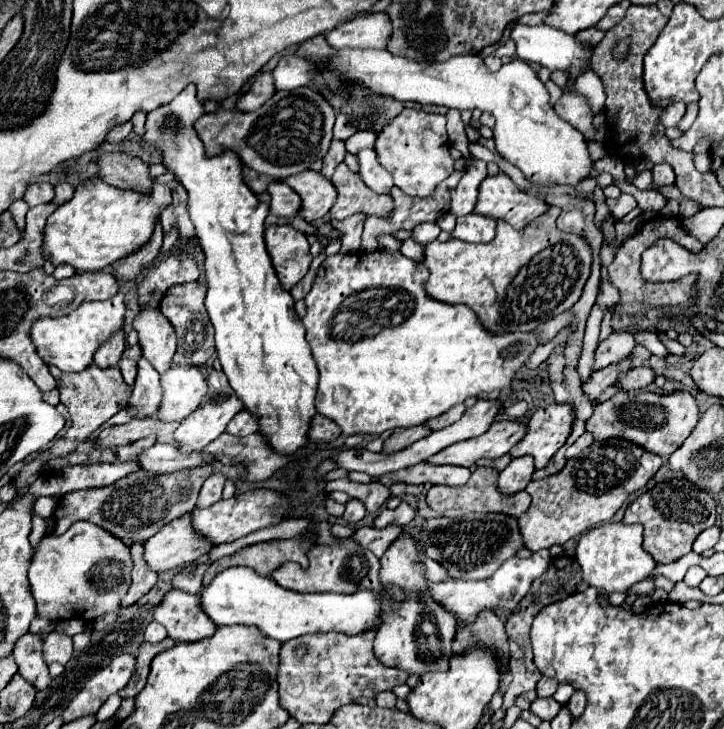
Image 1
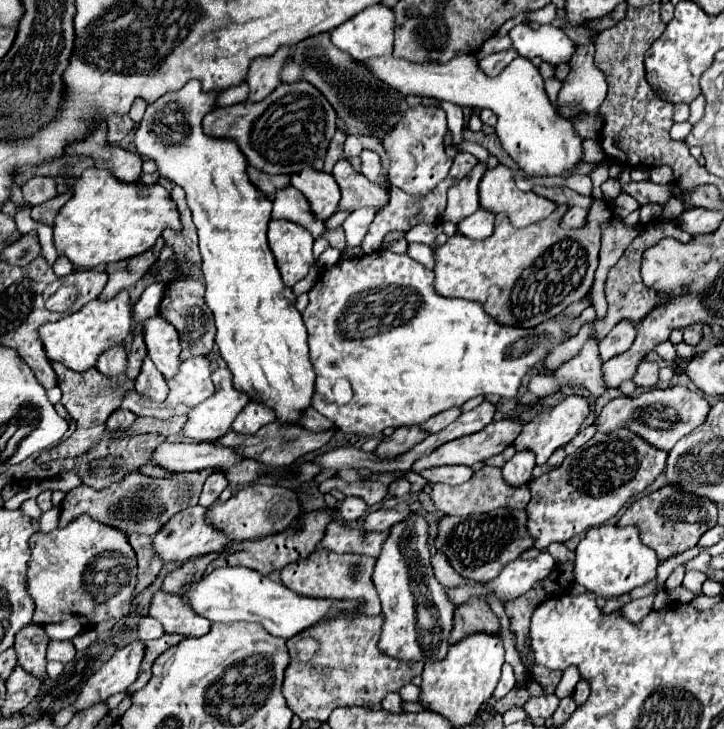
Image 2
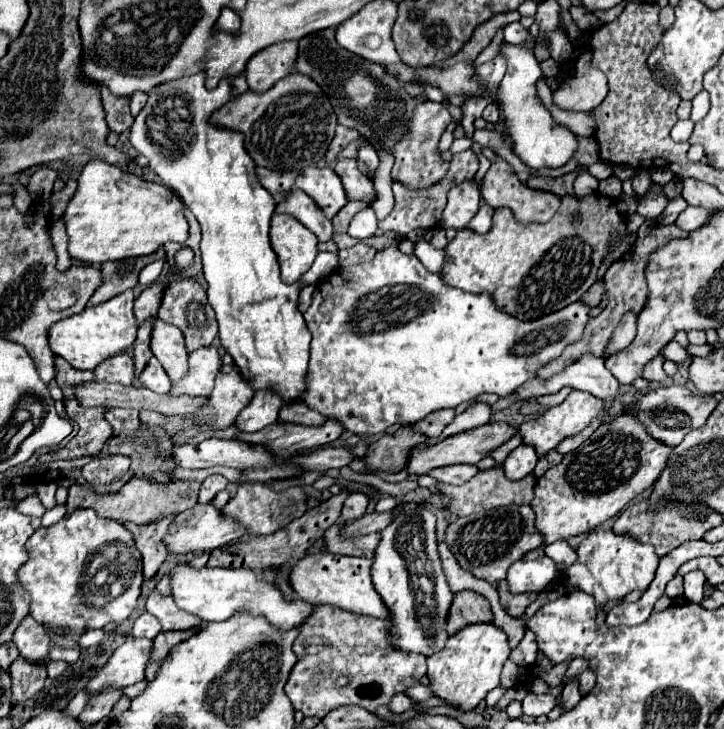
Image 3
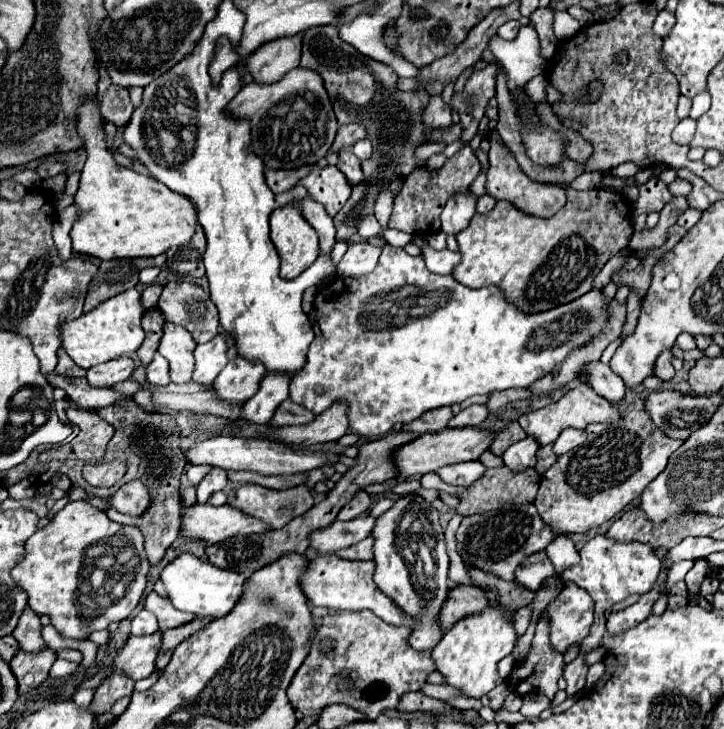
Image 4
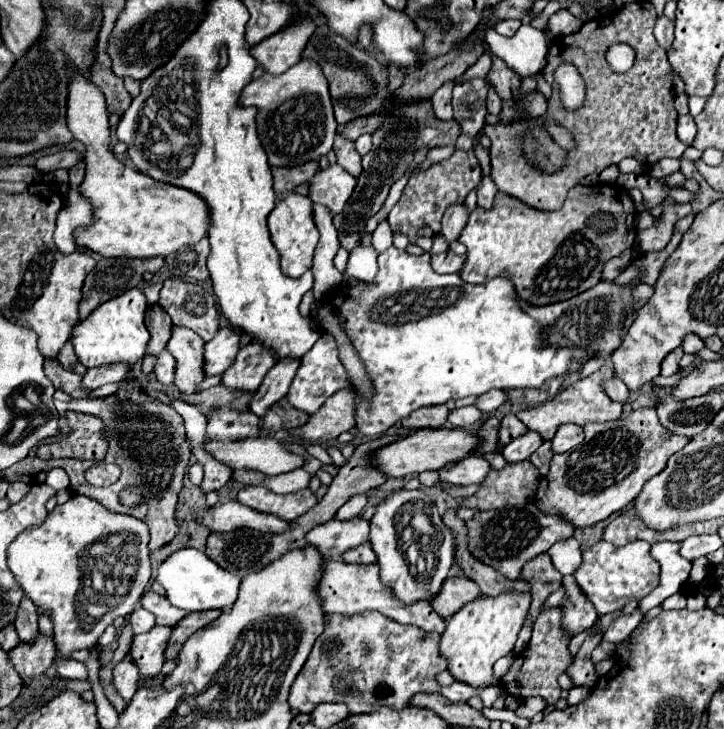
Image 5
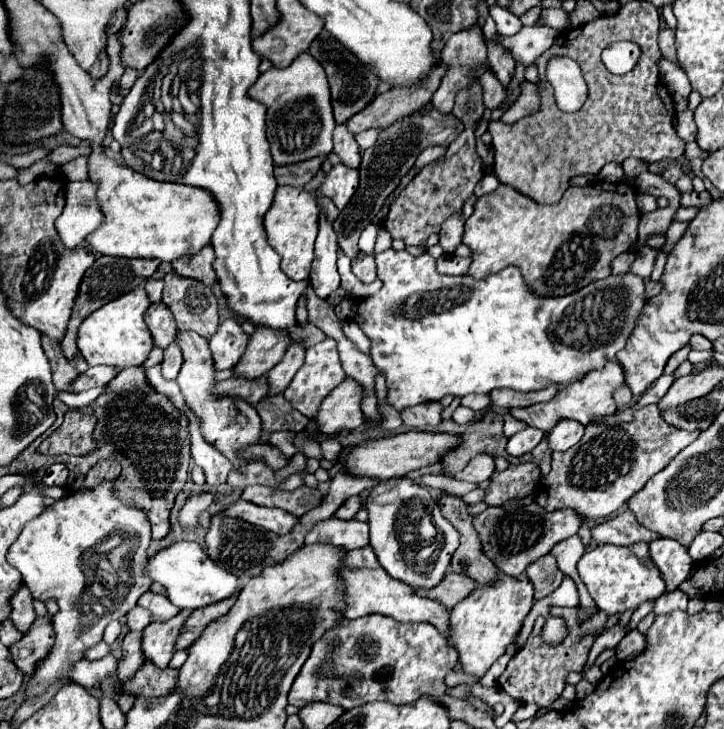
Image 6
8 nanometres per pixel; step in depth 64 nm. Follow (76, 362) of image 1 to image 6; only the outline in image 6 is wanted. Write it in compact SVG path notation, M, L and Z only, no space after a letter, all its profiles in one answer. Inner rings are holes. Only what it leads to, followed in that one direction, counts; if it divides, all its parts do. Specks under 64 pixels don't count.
M136 288L118 300L104 304L100 310L90 314L78 328L78 348L90 366L108 364L114 368L142 366L154 348L152 332L144 322L144 312L150 306L150 298L144 288Z

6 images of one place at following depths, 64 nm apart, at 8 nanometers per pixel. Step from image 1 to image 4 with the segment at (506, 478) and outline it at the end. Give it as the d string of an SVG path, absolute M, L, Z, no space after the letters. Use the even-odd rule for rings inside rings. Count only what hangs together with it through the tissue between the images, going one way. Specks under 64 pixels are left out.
M526 436L524 440L512 444L502 454L502 460L508 468L512 468L514 472L520 472L536 464L536 450L538 450L538 440L534 440L532 436Z

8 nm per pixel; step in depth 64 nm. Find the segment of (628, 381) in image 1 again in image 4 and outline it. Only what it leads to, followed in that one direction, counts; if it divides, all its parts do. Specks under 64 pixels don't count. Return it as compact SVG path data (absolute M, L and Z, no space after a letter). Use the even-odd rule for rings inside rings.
M664 352L664 356L660 356L656 360L656 366L654 366L654 376L662 378L662 380L672 380L676 370L672 366L672 360L674 360L674 354L672 352Z

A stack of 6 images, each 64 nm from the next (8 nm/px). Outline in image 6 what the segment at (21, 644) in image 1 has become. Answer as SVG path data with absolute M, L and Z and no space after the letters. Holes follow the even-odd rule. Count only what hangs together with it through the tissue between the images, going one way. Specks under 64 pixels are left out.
M20 584L20 588L16 590L16 594L12 596L10 606L12 606L10 618L16 624L16 628L22 634L28 632L28 628L32 626L32 622L36 618L36 612L34 612L34 606L32 606L32 594L28 592L28 588L24 588L24 584Z

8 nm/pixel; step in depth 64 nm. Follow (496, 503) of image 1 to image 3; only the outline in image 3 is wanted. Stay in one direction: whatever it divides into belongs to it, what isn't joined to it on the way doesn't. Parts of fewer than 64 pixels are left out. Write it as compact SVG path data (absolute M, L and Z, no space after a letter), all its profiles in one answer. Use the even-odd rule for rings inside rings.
M494 466L490 470L482 470L468 484L462 484L462 486L438 484L438 488L452 498L450 512L456 514L456 516L470 516L470 514L480 512L480 510L500 508L500 506L508 506L508 504L518 504L518 506L520 504L530 504L532 498L534 498L534 486L536 486L536 476L534 474L524 476L524 480L508 480L504 476L504 468L502 466Z

